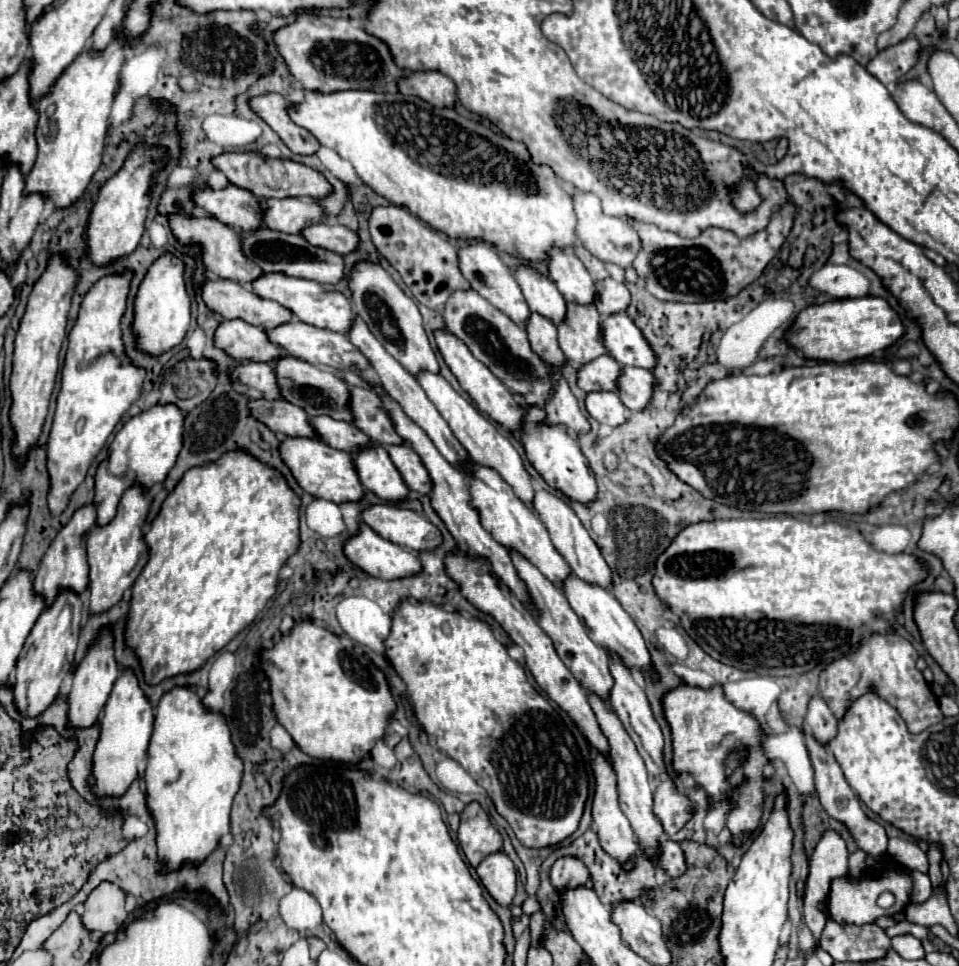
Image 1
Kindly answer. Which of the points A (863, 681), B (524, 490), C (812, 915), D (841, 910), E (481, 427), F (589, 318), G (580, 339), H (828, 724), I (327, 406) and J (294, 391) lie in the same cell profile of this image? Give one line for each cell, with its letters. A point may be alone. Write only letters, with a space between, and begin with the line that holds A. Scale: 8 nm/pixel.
A
B E
C
D
F G
H
I J

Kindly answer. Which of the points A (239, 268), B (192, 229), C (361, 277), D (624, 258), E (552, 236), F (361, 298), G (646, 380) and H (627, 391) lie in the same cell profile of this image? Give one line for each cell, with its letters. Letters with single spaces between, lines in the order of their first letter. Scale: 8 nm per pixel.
A B
C F
D
E
G H

